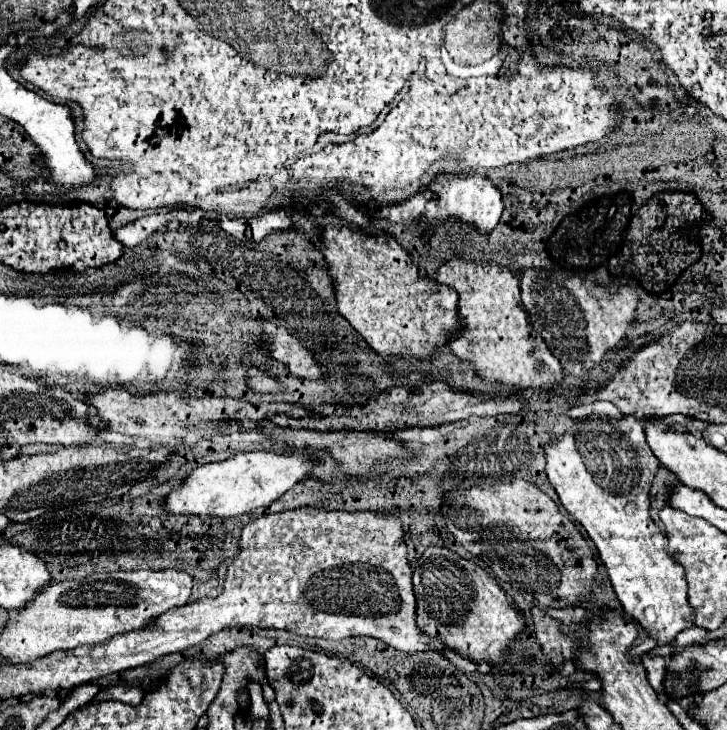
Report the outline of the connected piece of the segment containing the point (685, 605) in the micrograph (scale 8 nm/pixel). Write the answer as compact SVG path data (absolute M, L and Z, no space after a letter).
M590 415L590 417L580 419L570 431L566 431L566 435L564 435L556 445L546 445L546 475L548 475L548 481L554 485L554 489L556 489L558 497L560 497L564 509L566 509L568 513L572 513L574 519L584 525L588 537L590 537L590 539L594 541L594 545L598 547L600 559L604 561L604 565L606 565L606 569L608 569L608 577L610 577L610 581L612 581L612 587L614 587L616 597L618 597L618 601L622 603L624 611L626 611L632 619L636 619L636 621L648 631L648 635L650 635L652 639L658 641L658 647L662 647L662 645L674 643L674 639L676 639L676 635L678 635L680 631L694 627L696 611L692 609L692 605L688 603L688 597L686 597L684 569L682 569L682 565L678 565L678 563L670 557L670 553L668 553L668 539L666 539L666 535L660 531L660 527L658 527L658 525L652 521L652 517L650 517L648 491L650 491L650 485L652 485L652 479L654 479L656 469L658 469L658 459L654 457L652 449L648 447L646 437L644 437L644 427L642 427L642 423L638 421L636 415L626 415L626 419L622 419L622 421L610 419L610 417L606 417L606 415Z

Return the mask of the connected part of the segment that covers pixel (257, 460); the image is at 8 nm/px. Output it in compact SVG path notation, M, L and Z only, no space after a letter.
M272 451L238 453L226 461L204 463L192 469L186 479L176 485L162 501L162 509L172 515L198 515L198 517L238 517L258 507L268 507L282 497L290 487L302 481L308 473L308 457L278 455Z

